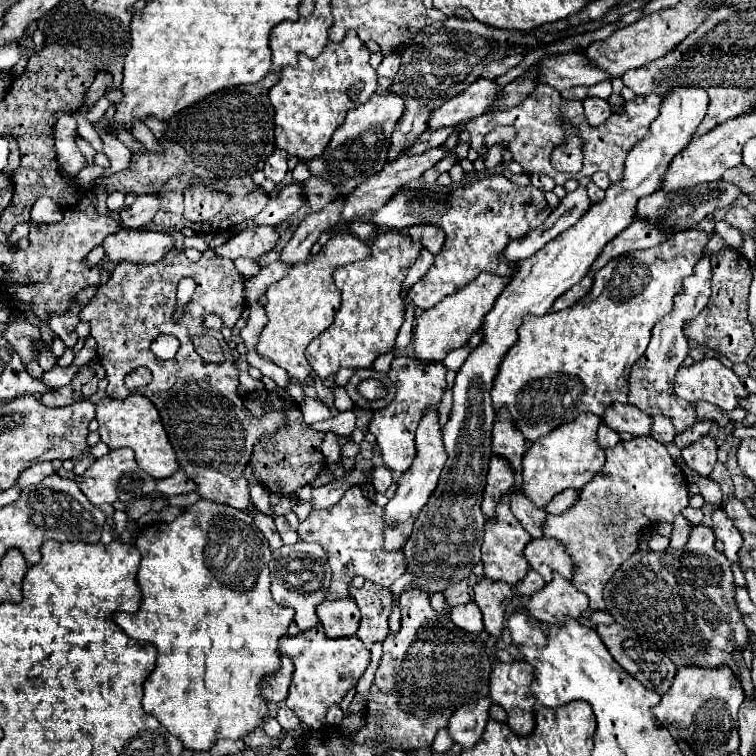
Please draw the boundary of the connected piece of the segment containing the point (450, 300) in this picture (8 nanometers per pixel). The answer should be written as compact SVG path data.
M479 275L467 287L459 289L457 293L449 295L447 299L439 301L435 307L423 311L417 317L417 325L413 329L413 353L419 363L441 363L451 349L465 347L469 337L477 333L483 325L483 317L491 311L495 299L501 295L503 287L507 285L505 279L497 275Z

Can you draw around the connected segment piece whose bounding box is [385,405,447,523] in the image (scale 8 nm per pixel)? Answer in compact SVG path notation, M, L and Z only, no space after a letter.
M435 405L425 409L425 415L417 425L415 443L417 443L417 457L415 457L413 465L409 467L409 471L401 475L401 479L397 483L397 493L385 507L385 523L403 523L409 517L417 517L419 509L427 503L427 499L431 497L431 493L437 487L441 469L447 461L447 453L445 453L445 447L443 447L443 433L441 433L441 425L439 425L439 409Z

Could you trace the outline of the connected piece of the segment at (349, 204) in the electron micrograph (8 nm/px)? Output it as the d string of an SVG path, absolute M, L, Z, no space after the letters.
M459 141L453 151L447 151L443 147L433 147L433 149L425 151L425 153L421 153L421 155L401 155L395 163L385 163L385 167L383 167L383 171L379 171L379 175L373 175L371 179L367 179L367 183L359 185L347 199L343 199L343 215L341 217L345 221L353 221L353 219L359 219L359 217L363 217L367 213L373 213L373 211L381 209L399 189L403 189L413 179L419 179L427 169L435 167L441 159L445 159L447 155L453 153L453 157L459 163L459 161L463 161L467 157L467 151L469 151L469 143Z

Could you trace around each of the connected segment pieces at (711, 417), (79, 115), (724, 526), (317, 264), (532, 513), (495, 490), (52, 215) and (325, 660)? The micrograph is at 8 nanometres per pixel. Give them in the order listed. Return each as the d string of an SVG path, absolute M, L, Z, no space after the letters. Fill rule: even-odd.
M695 403L695 411L699 415L699 421L713 421L719 429L725 429L725 425L731 423L731 417L711 403Z
M81 109L81 111L77 111L73 117L75 117L75 121L77 121L77 125L79 125L79 135L97 151L97 153L101 153L103 151L103 143L101 143L101 137L99 137L99 133L95 131L95 127L91 125L91 123L87 123L87 119L85 119L85 115L87 115L87 111L89 109Z
M721 507L713 509L713 533L717 535L717 539L723 541L725 557L731 563L739 563L739 547L743 543L743 537L739 533L739 529L731 523L731 519L727 519L727 515Z
M337 233L333 235L333 239L325 243L325 247L317 255L311 255L303 263L291 265L287 275L281 281L273 283L265 293L269 299L265 307L269 323L263 329L257 345L259 355L283 367L293 379L305 381L311 373L311 367L305 359L305 349L315 337L319 337L333 323L333 317L341 305L341 291L333 281L333 271L337 269L337 265L361 261L367 259L369 255L371 255L369 245L363 243L359 237L349 233Z
M511 493L511 511L515 513L515 517L519 517L519 523L529 535L543 537L543 521L547 517L545 509L535 507L523 493Z
M491 457L487 485L485 485L483 503L481 503L481 511L487 519L495 519L495 507L501 501L501 497L511 489L513 481L515 481L515 477L511 475L511 467L507 467L507 463L503 463L503 459Z
M41 197L31 209L31 219L35 223L55 223L63 219L63 209L61 205L53 203L49 197Z
M317 625L309 631L301 631L295 637L281 637L279 651L289 655L295 665L293 683L289 689L289 697L285 705L295 711L299 719L309 729L323 729L327 725L325 713L333 703L339 703L351 685L365 673L369 665L369 651L359 643L357 637L343 637L343 639L327 639L323 635L323 627Z

